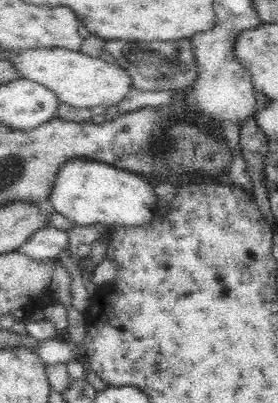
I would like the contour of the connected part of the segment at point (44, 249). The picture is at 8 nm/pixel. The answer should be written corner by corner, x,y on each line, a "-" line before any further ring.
42,227
17,250
28,258
36,260
57,260
58,254
68,248
68,237
65,230
56,227

